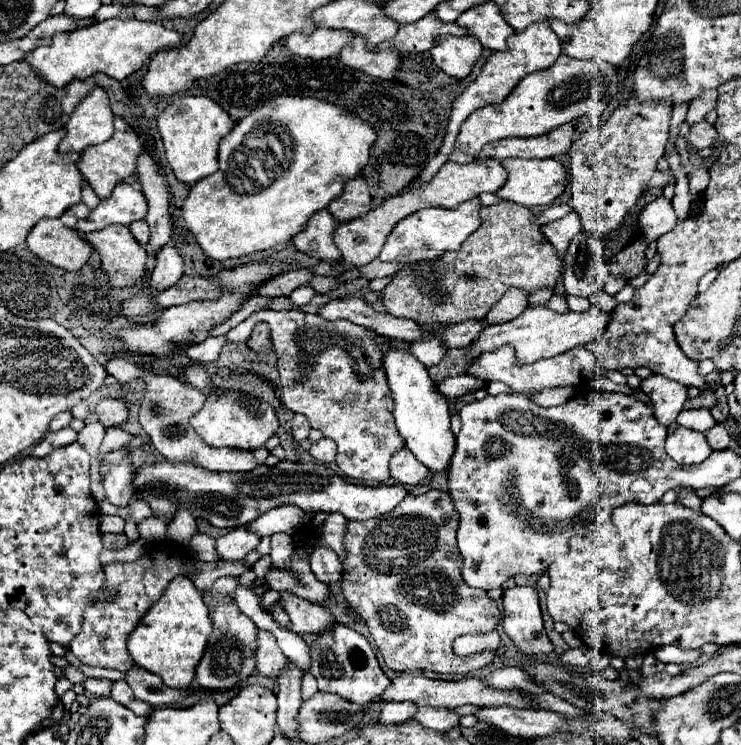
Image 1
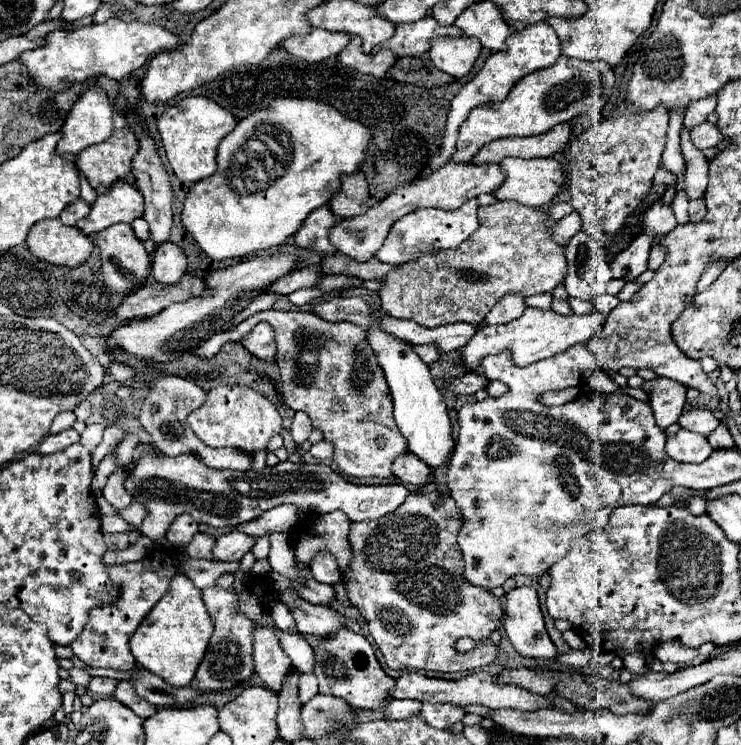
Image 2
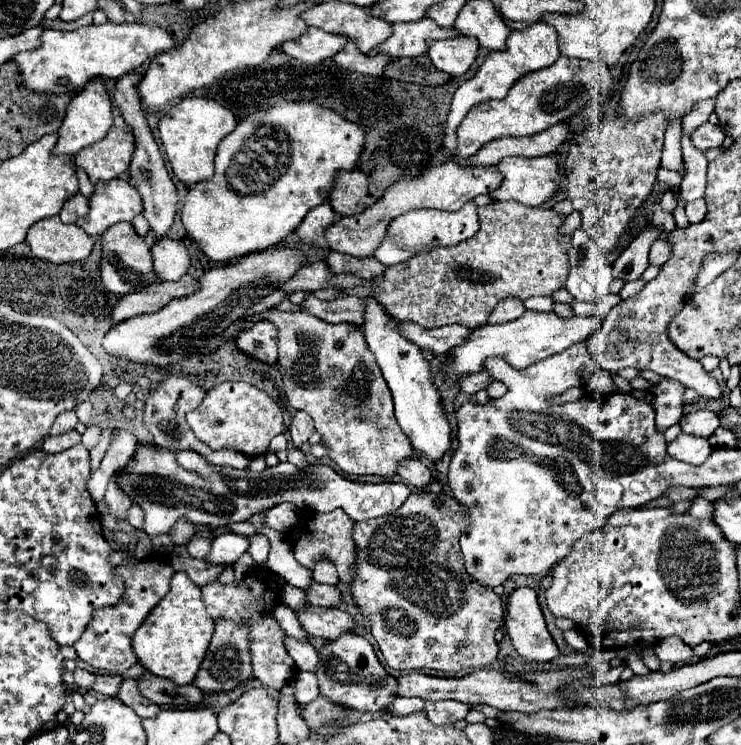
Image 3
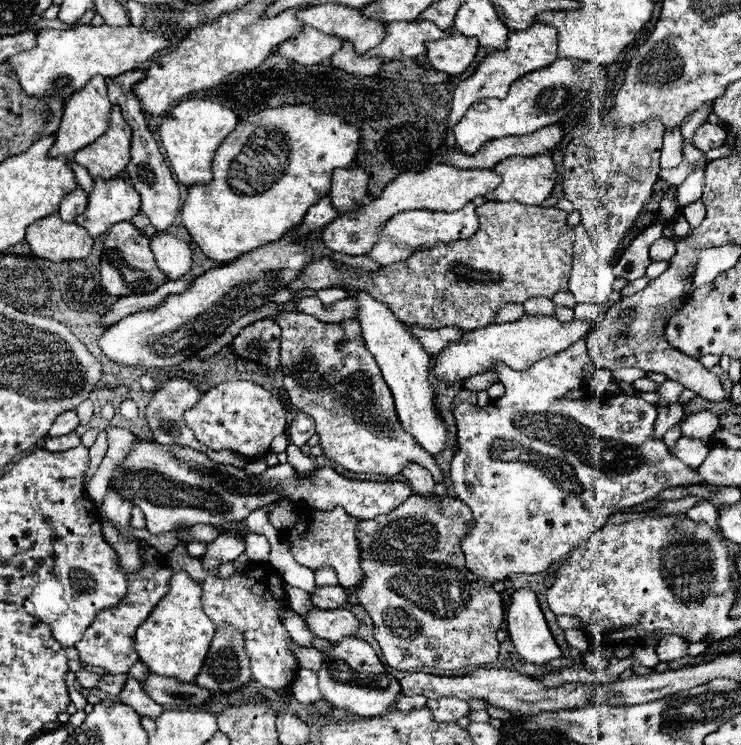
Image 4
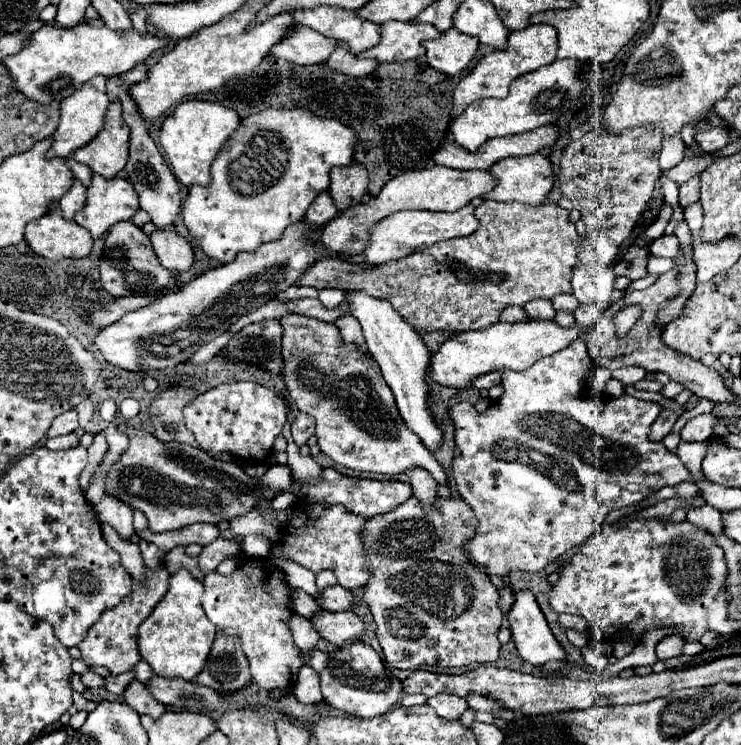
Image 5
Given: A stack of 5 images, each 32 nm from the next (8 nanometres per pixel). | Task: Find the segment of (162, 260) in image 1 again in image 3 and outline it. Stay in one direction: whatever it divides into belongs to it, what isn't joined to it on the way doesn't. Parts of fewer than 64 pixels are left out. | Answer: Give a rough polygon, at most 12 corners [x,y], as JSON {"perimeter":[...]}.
{"perimeter":[[172,238],[154,242],[156,276],[180,280],[190,266],[186,246]]}

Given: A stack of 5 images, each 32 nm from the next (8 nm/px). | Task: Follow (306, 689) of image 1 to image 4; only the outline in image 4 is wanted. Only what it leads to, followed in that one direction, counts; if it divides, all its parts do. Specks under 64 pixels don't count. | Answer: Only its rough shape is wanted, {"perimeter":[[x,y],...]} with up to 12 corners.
{"perimeter":[[300,670],[292,694],[300,704],[320,700],[318,676]]}

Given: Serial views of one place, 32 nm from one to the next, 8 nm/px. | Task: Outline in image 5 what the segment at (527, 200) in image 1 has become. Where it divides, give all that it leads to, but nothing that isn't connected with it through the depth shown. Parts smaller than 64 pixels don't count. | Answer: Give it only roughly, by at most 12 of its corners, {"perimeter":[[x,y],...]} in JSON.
{"perimeter":[[504,158],[482,198],[542,204],[554,186],[550,158]]}

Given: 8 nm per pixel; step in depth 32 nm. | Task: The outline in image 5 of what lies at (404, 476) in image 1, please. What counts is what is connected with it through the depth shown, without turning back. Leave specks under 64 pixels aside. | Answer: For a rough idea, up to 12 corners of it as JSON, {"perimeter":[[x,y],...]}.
{"perimeter":[[424,468],[406,470],[414,496],[428,508],[436,480]]}

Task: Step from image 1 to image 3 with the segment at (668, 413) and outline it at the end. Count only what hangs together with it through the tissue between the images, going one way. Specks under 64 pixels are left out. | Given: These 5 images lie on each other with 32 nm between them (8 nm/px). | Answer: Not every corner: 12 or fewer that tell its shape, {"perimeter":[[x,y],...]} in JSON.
{"perimeter":[[662,378],[652,386],[652,408],[664,432],[682,418],[684,386]]}

